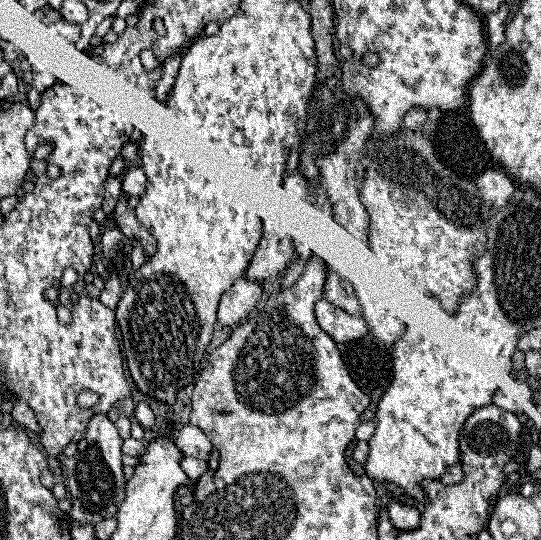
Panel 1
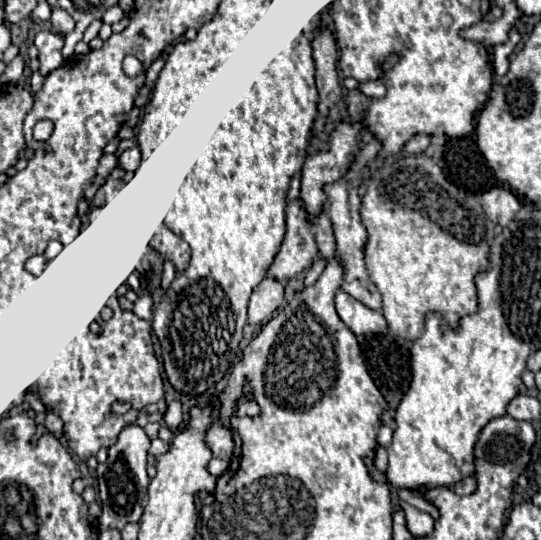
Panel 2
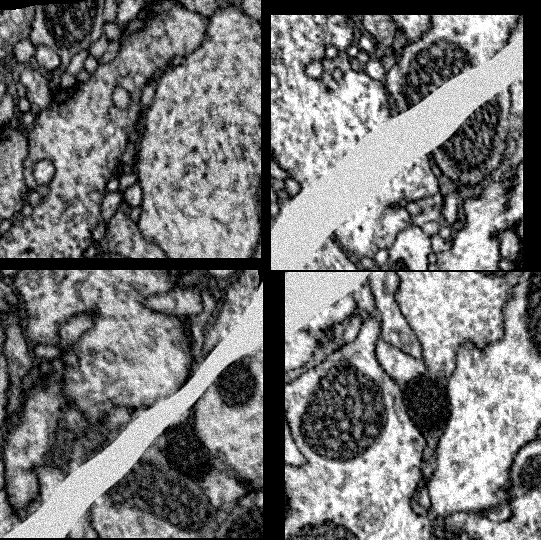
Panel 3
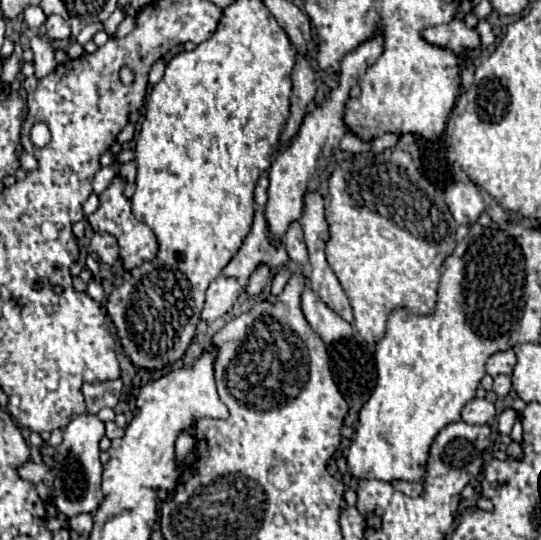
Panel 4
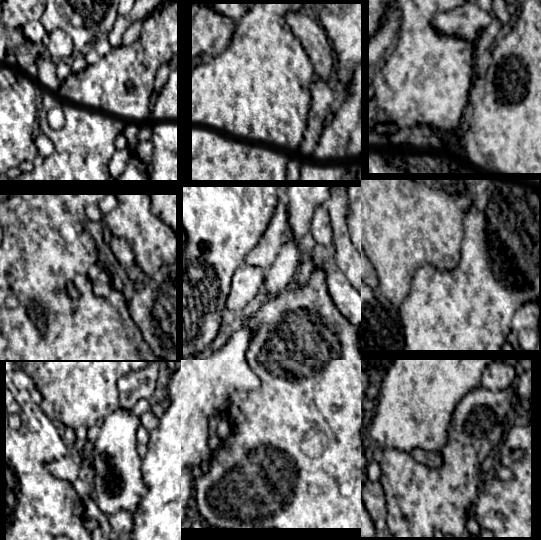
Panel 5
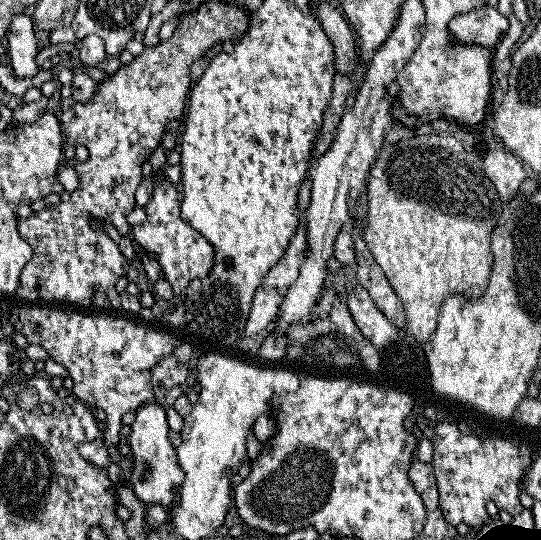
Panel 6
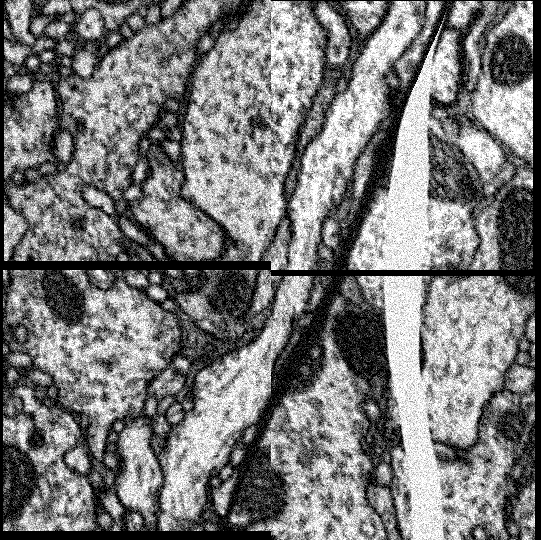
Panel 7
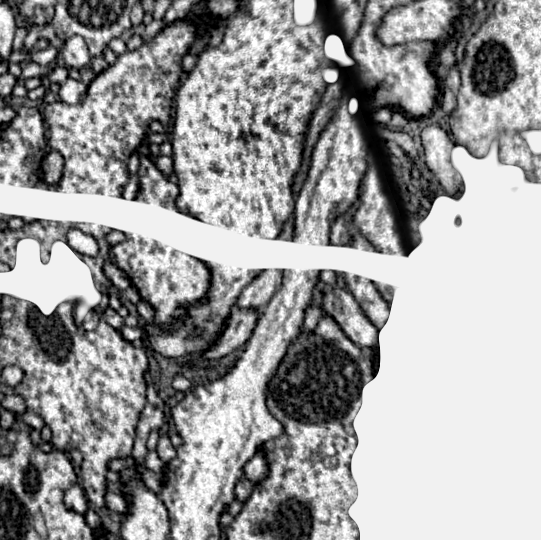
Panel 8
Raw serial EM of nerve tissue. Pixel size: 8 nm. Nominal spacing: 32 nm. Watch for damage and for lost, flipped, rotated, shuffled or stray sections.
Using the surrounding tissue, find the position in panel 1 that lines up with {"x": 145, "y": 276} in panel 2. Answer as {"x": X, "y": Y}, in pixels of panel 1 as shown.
{"x": 113, "y": 265}

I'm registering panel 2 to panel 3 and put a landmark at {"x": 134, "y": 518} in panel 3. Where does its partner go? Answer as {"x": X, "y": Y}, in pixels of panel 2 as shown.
{"x": 405, "y": 220}

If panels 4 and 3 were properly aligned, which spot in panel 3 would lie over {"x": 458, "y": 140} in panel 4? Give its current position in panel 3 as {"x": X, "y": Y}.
{"x": 204, "y": 422}

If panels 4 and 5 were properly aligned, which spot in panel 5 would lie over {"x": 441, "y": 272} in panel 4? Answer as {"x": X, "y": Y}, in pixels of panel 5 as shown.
{"x": 464, "y": 228}

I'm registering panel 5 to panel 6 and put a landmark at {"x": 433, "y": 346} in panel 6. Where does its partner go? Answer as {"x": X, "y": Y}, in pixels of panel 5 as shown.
{"x": 407, "y": 306}

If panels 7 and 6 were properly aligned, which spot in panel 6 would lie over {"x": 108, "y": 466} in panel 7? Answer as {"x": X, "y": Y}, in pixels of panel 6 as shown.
{"x": 125, "y": 459}

